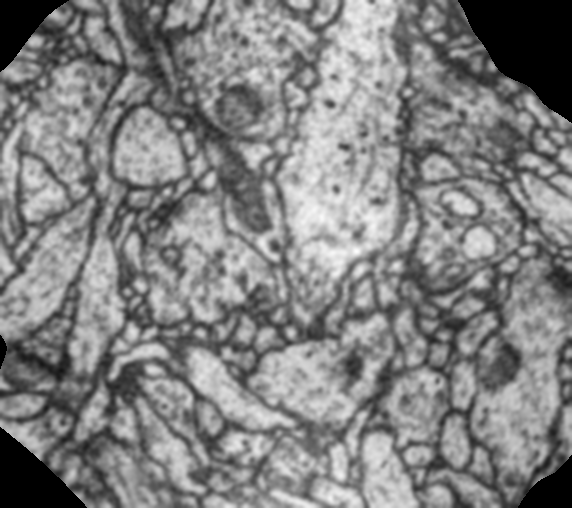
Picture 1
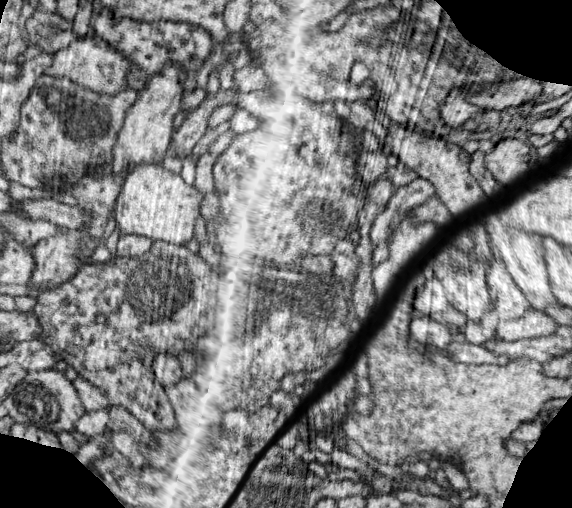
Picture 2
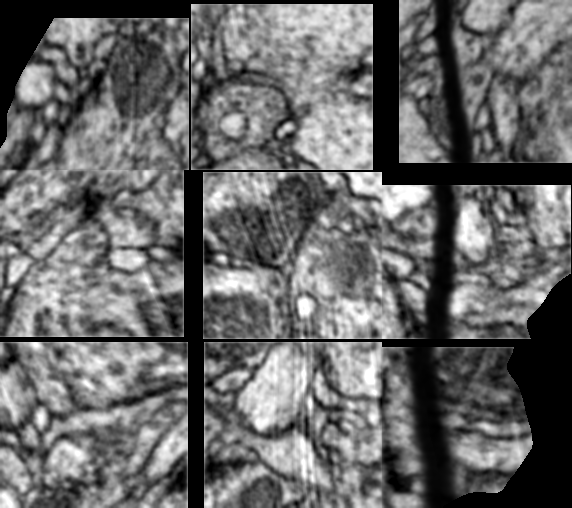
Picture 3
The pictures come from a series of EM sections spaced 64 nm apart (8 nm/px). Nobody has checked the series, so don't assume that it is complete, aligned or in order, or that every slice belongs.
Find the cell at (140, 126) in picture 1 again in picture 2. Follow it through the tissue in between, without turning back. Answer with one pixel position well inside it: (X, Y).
(153, 203)

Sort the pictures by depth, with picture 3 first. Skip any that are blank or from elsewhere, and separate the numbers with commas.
3, 2, 1

